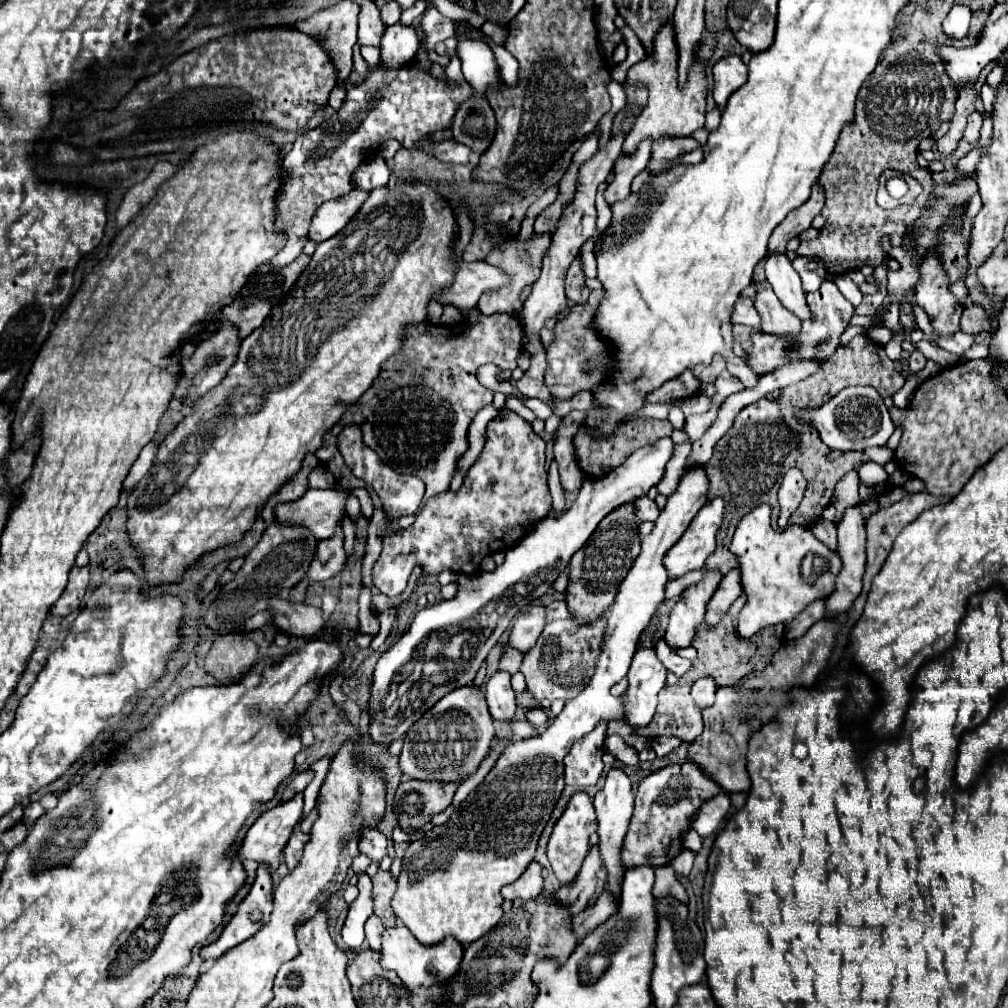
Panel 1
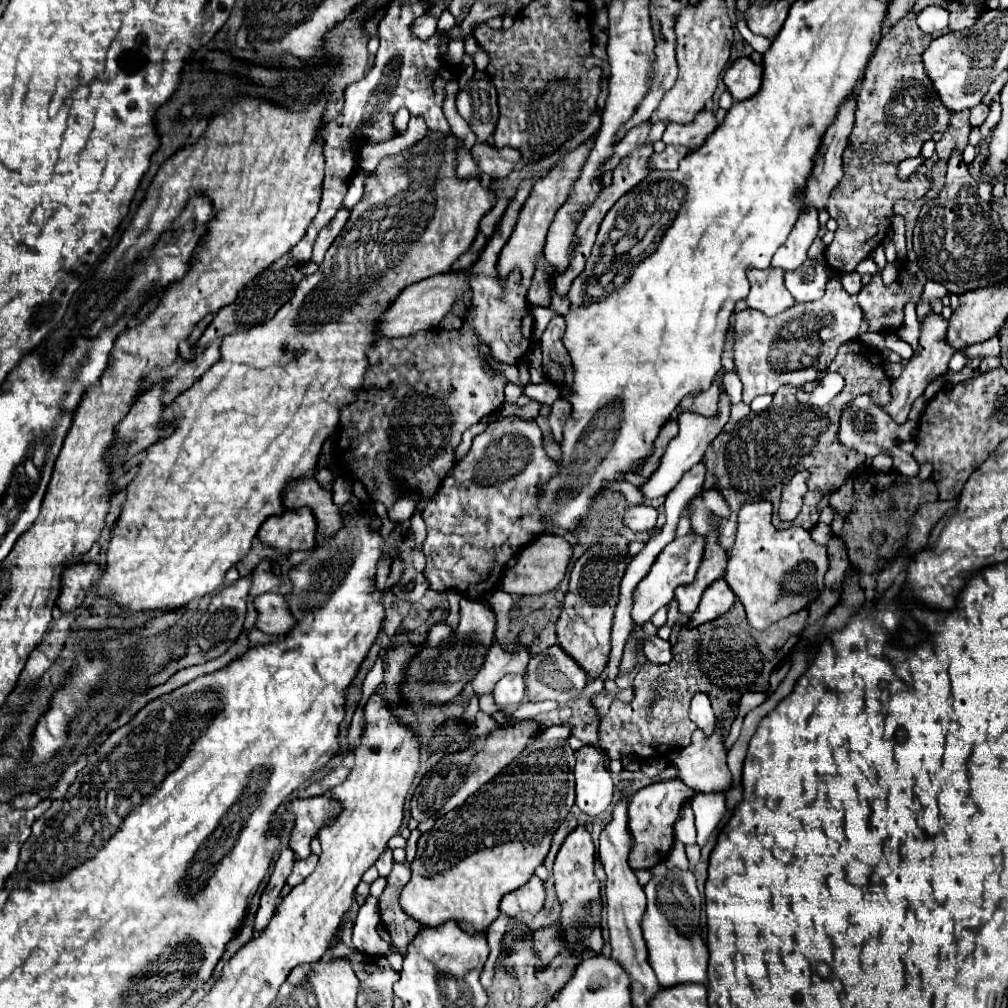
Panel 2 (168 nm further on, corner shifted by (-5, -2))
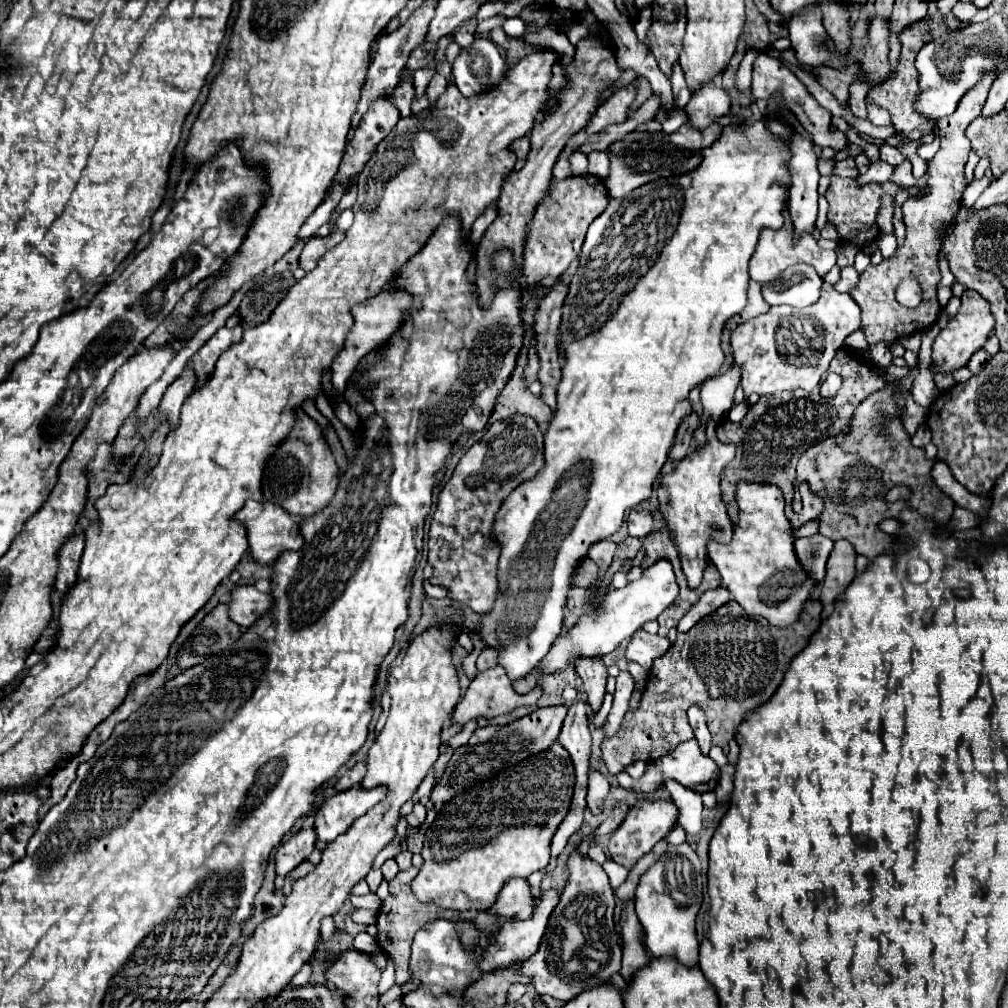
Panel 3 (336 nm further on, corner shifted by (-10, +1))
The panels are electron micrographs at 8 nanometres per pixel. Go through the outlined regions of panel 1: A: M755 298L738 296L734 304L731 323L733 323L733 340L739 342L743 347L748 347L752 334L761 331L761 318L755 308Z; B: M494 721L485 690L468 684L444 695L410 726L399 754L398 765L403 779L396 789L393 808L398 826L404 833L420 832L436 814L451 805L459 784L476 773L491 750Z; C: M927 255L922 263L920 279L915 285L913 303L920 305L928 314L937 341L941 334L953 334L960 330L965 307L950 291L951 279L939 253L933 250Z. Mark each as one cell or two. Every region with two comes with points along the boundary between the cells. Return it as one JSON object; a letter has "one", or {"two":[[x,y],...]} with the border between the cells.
{"A":{"two":[[733,324],[741,322],[760,328]]},"B":{"two":[[403,778],[425,781],[436,780],[443,783],[458,784]]},"C":"one"}

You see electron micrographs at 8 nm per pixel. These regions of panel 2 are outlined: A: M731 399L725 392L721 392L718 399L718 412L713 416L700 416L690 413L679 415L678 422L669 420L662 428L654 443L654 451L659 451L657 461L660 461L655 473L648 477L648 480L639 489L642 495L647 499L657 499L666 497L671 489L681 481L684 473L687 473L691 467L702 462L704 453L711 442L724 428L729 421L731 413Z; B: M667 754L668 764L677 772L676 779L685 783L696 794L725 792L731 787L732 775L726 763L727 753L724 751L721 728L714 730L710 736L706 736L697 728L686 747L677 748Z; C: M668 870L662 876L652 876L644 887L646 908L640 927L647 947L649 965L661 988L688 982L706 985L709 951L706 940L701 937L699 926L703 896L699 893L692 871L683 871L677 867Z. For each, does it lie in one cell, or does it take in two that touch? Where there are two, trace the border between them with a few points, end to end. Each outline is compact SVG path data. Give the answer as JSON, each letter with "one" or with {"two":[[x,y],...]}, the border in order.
{"A":{"two":[[678,422],[679,429],[677,434],[666,445],[660,462]]},"B":"one","C":"one"}

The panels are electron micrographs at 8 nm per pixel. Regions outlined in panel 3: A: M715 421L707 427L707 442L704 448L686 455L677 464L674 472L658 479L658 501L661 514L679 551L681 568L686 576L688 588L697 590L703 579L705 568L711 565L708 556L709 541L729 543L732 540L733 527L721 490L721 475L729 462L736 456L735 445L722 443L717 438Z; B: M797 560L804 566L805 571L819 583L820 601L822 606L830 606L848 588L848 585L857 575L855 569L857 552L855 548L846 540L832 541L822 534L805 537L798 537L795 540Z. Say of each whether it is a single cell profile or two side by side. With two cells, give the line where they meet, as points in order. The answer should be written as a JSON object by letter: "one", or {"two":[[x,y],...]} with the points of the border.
{"A":"one","B":{"two":[[834,541],[825,563],[823,580],[819,583]]}}

